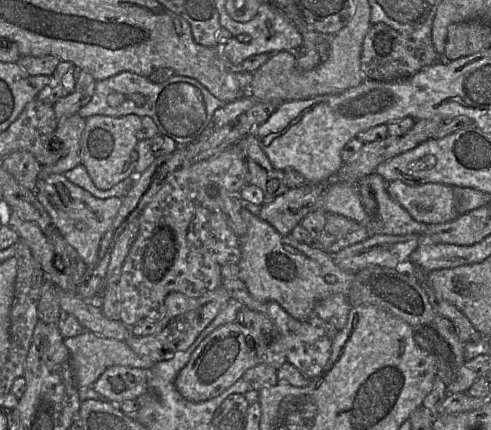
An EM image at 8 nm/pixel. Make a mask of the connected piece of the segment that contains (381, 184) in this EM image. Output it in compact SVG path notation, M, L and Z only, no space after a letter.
M376 172L369 174L368 178L378 203L375 215L370 215L370 220L366 224L370 235L405 236L409 234L422 234L428 225L415 221L389 195L387 191L388 182Z

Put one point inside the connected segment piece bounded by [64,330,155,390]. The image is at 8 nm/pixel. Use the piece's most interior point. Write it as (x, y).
(91, 354)

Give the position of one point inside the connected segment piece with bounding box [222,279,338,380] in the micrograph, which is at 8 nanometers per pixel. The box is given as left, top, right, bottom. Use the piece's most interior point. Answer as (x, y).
(308, 344)

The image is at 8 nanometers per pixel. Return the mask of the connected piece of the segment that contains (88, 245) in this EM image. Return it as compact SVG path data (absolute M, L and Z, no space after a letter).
M52 174L45 179L38 179L34 192L58 232L78 252L87 266L94 265L98 258L100 242L112 225L123 198L96 198L70 182L64 174Z

